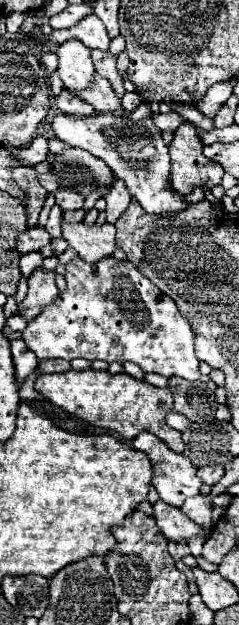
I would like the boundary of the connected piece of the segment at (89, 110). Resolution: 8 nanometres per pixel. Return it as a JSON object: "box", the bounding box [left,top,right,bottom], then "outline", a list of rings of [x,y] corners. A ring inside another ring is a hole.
{"box":[55,88,95,118],"outline":[[[63,88],[63,92],[59,94],[59,98],[55,102],[57,102],[57,108],[63,114],[69,114],[69,116],[79,116],[81,118],[81,116],[91,116],[95,112],[93,106],[75,98],[75,94],[71,94],[67,88]]]}

